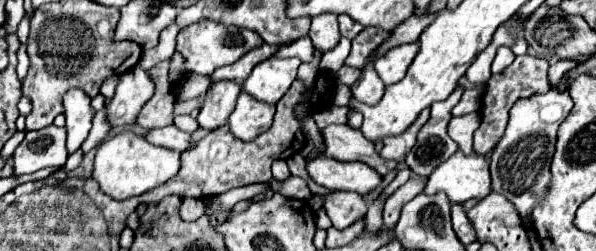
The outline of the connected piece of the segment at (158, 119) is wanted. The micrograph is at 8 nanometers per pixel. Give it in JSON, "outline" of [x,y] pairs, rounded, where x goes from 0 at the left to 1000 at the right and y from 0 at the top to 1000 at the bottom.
{"outline":[[[285,235],[258,263],[250,299],[260,319],[260,375],[253,398],[243,406],[240,438],[230,462],[230,502],[240,518],[253,518],[263,502],[290,494],[290,442],[295,375],[284,323]]]}

